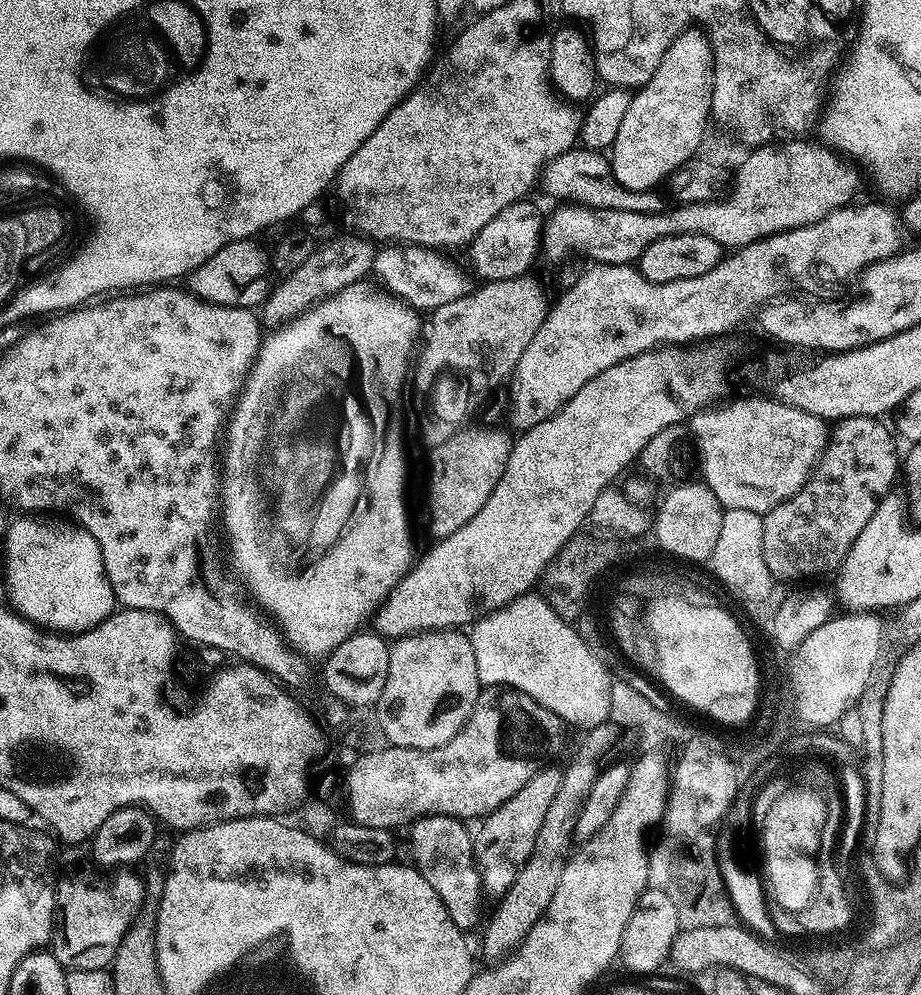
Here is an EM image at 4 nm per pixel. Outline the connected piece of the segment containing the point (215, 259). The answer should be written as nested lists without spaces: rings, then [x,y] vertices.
[[[255,239],[235,240],[218,254],[206,258],[202,266],[198,266],[186,277],[187,291],[192,292],[199,300],[205,300],[211,304],[221,304],[222,306],[234,306],[235,308],[251,308],[263,305],[268,298],[270,284],[260,280],[264,275],[269,275],[270,260],[262,249],[256,245]]]

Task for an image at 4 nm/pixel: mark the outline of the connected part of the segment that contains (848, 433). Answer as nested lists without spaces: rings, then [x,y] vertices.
[[[851,416],[839,421],[834,428],[834,442],[829,443],[823,460],[802,490],[763,513],[762,548],[770,574],[777,581],[804,580],[807,576],[820,576],[823,572],[835,573],[846,554],[850,554],[854,538],[866,530],[866,522],[870,522],[874,510],[878,510],[878,502],[886,493],[893,491],[896,467],[902,464],[902,460],[896,457],[897,437],[894,432],[892,437],[891,430],[884,423],[883,419],[875,416]]]

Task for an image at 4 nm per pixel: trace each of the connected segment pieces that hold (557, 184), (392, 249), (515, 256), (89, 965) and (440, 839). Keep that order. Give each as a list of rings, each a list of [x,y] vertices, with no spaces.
[[[582,146],[559,155],[546,172],[554,180],[554,194],[558,200],[571,200],[573,203],[588,204],[592,208],[630,210],[632,213],[662,213],[670,206],[659,189],[638,192],[626,190],[614,178],[611,161],[603,153]]]
[[[389,244],[377,251],[372,272],[397,300],[403,301],[413,310],[427,314],[433,308],[446,306],[446,302],[462,298],[470,288],[470,284],[464,281],[463,274],[444,256],[447,255],[441,254],[437,249],[423,248],[417,244]]]
[[[525,198],[517,204],[506,206],[502,214],[497,214],[478,230],[472,243],[467,245],[468,260],[472,268],[481,277],[481,281],[509,280],[525,275],[528,267],[536,260],[542,250],[542,237],[544,234],[545,213],[540,213],[536,204],[531,204],[531,199]]]
[[[95,870],[96,872],[72,872],[55,881],[56,915],[52,922],[52,938],[50,951],[52,957],[65,968],[77,972],[78,970],[107,969],[116,957],[118,946],[140,913],[145,904],[144,881],[132,870]]]
[[[427,814],[419,817],[411,828],[412,856],[416,859],[413,860],[414,867],[420,871],[422,878],[426,878],[426,882],[430,882],[430,886],[434,886],[434,894],[442,898],[450,918],[460,929],[469,930],[468,928],[474,927],[476,923],[479,925],[481,923],[480,903],[486,899],[486,893],[480,882],[480,869],[477,857],[474,855],[474,836],[471,831],[468,833],[469,825],[455,816]]]

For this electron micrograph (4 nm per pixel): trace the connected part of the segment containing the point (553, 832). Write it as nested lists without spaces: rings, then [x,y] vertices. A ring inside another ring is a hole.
[[[611,722],[597,725],[589,729],[580,749],[572,758],[572,762],[563,767],[564,781],[558,787],[558,794],[554,802],[550,802],[550,810],[538,830],[538,838],[534,838],[534,850],[530,858],[520,867],[516,880],[503,896],[499,897],[492,917],[483,925],[484,928],[484,956],[488,962],[503,962],[513,955],[524,943],[530,930],[539,920],[544,919],[550,898],[554,898],[554,890],[558,890],[558,882],[562,878],[562,870],[568,864],[568,857],[574,848],[574,837],[578,826],[578,814],[582,814],[584,800],[590,794],[596,777],[602,771],[600,759],[608,752],[608,747],[616,738],[618,728]]]

